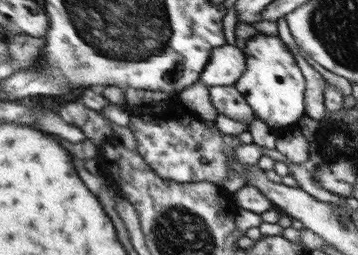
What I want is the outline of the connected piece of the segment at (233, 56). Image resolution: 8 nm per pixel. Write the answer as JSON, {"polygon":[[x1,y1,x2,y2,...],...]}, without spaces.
{"polygon":[[226,43,214,49,200,82,208,87,233,86,244,77,246,69,247,58,243,49]]}

